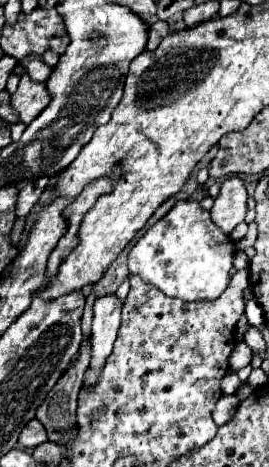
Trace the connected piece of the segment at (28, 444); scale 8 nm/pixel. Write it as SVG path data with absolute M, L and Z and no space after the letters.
M38 419L28 421L26 427L22 429L20 437L18 437L18 445L24 447L24 449L34 449L34 447L38 447L38 445L44 443L44 441L48 441L46 429L40 425Z

